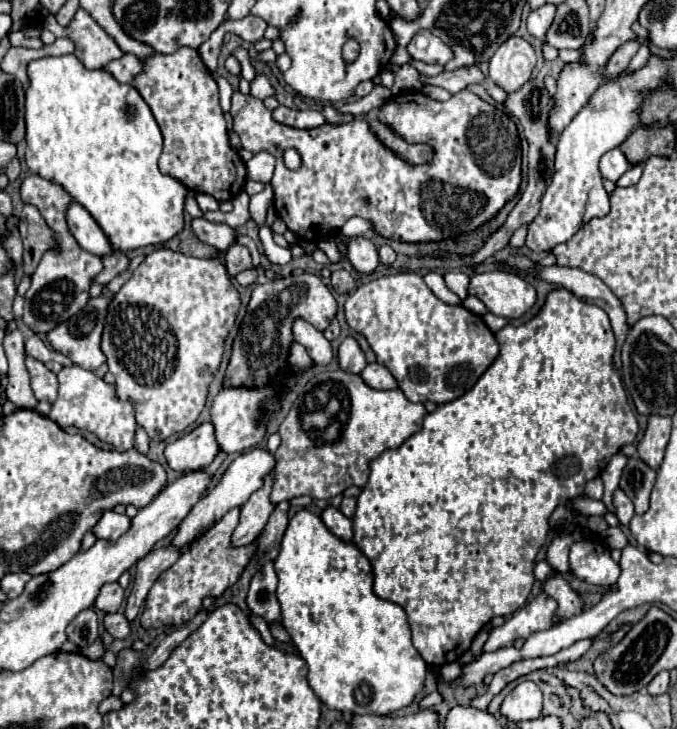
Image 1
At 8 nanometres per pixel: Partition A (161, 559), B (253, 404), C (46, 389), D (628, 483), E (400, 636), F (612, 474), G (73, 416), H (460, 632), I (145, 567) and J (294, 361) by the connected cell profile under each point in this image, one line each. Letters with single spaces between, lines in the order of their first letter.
A I
B J
C
D
E
F
G
H

